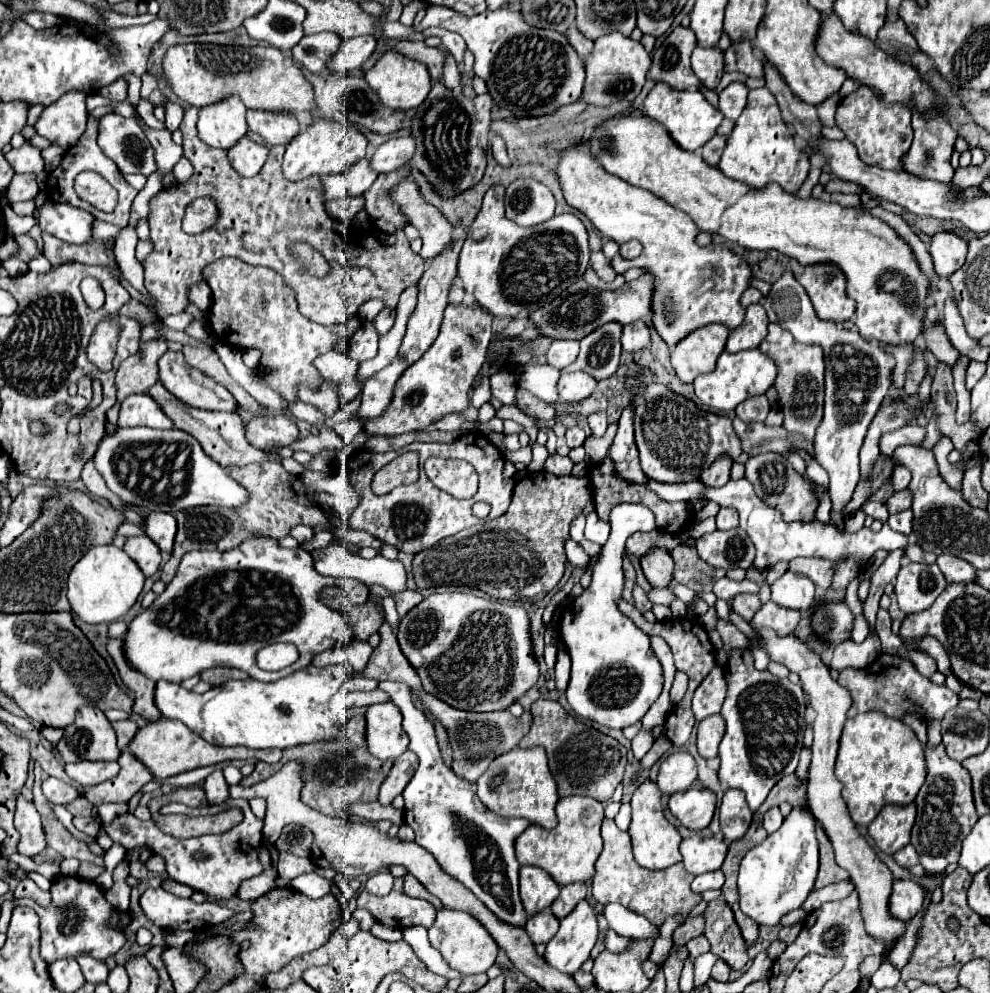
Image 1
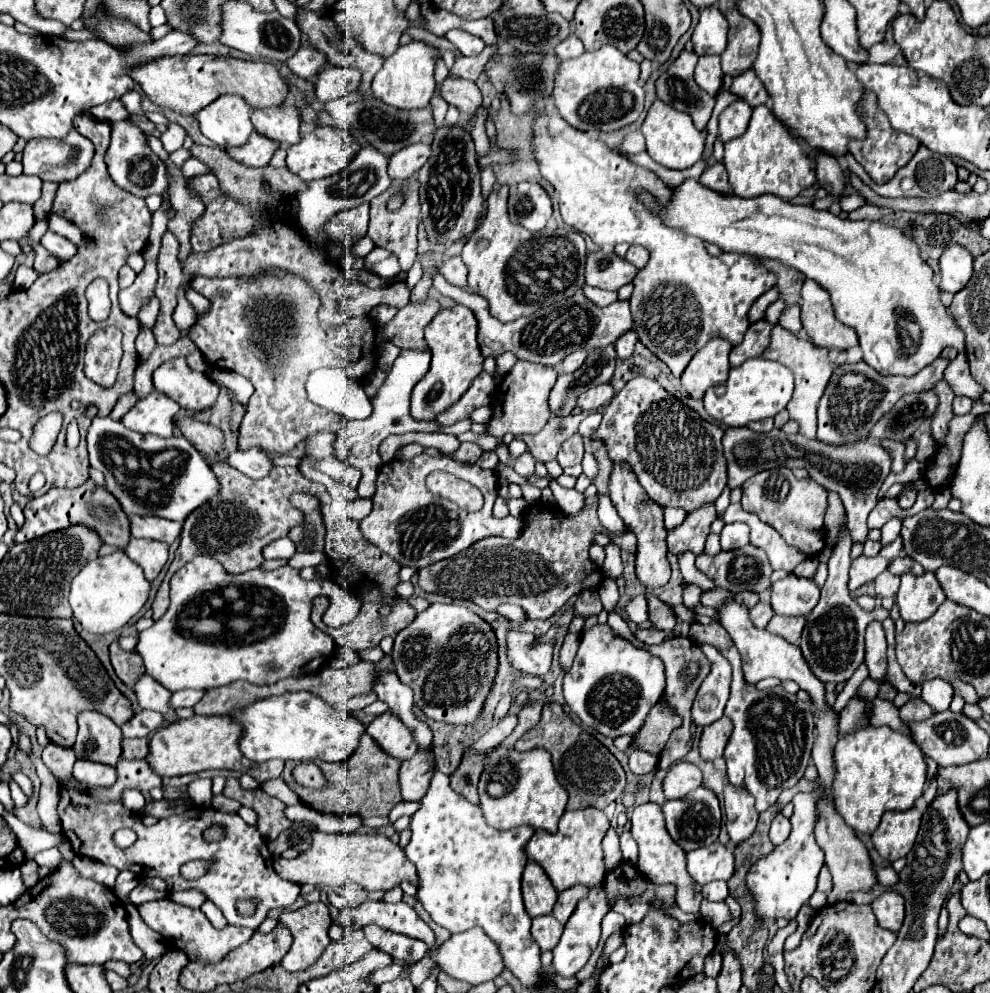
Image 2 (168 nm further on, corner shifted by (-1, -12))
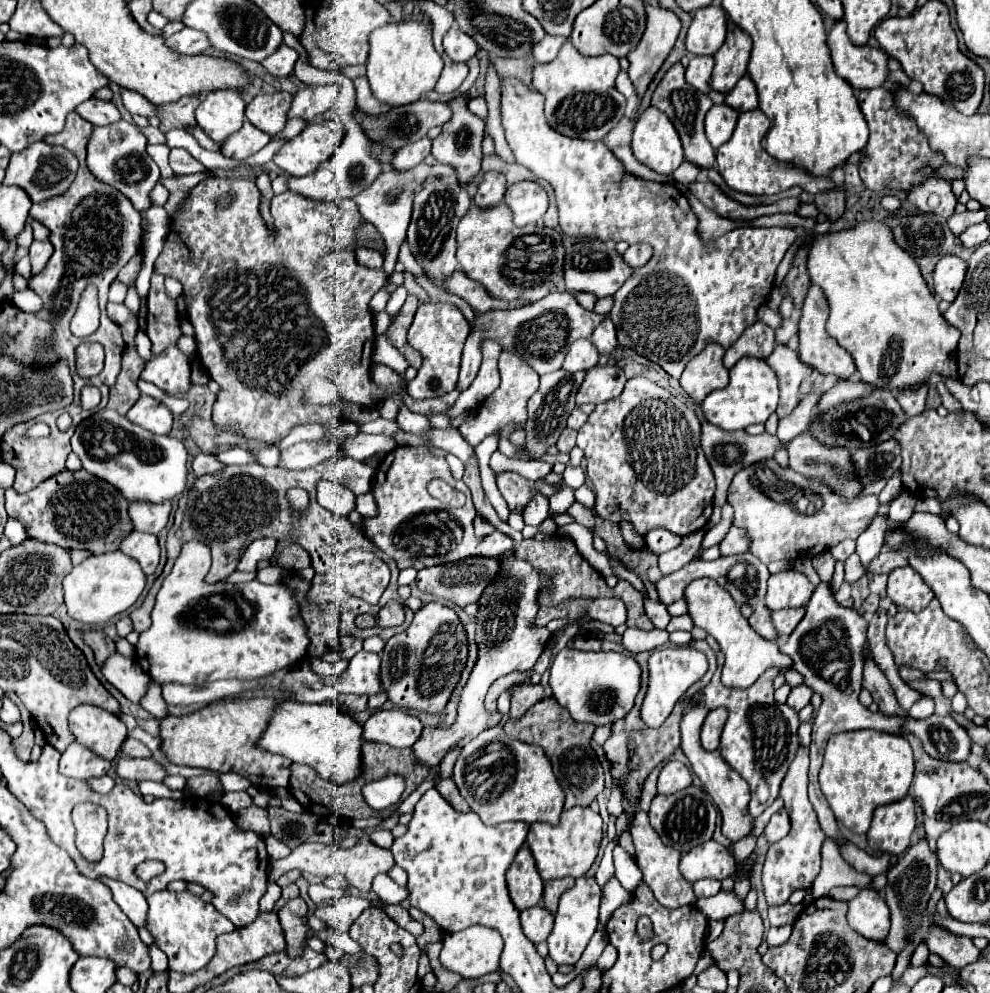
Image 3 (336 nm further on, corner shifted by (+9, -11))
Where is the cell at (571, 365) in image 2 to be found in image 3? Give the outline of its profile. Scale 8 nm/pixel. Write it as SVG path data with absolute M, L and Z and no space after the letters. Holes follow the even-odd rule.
M578 339L572 343L566 359L564 359L564 365L562 369L574 373L574 371L580 371L580 369L592 369L596 363L598 363L598 351L596 347L588 341L588 339Z

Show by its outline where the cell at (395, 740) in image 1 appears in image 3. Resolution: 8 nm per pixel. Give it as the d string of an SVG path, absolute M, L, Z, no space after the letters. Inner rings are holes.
M380 709L364 723L362 739L384 743L396 749L412 747L422 733L422 723L416 715L402 709Z

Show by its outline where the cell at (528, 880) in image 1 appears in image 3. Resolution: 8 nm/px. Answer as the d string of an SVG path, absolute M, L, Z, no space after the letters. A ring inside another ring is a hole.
M526 845L518 851L514 863L510 865L506 873L506 881L508 881L512 903L516 905L518 911L524 911L542 903L544 883L536 871L534 857L530 855L530 849Z

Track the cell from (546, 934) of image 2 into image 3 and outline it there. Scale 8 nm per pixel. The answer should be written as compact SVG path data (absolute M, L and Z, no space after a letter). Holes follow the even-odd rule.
M530 907L526 911L520 913L520 921L522 921L522 929L526 933L526 937L538 945L542 941L548 939L548 935L552 933L552 925L554 925L554 915L550 915L544 907Z

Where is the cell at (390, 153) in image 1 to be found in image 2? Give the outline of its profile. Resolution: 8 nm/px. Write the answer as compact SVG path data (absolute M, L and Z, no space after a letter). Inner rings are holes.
M422 142L396 152L394 156L390 156L390 164L388 164L390 178L392 180L408 180L414 172L418 172L426 164L430 154L432 154L432 148Z

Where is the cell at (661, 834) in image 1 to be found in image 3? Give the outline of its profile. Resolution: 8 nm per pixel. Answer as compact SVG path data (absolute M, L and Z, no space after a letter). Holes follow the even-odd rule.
M636 811L632 823L630 823L630 835L636 847L636 863L644 875L644 883L652 889L656 901L668 909L678 909L684 905L694 905L696 897L692 891L692 883L686 881L680 871L678 871L678 861L680 861L680 851L674 851L672 847L666 847L658 833L652 829L648 815L644 811Z

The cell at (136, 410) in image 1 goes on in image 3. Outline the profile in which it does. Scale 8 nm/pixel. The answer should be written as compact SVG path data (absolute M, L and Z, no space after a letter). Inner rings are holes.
M140 395L126 417L156 435L168 435L172 429L172 411L148 395Z

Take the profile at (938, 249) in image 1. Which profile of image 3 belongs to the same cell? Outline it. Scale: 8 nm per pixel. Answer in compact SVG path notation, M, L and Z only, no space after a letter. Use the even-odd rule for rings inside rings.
M944 255L934 269L934 291L940 299L952 303L966 275L966 263L956 255Z

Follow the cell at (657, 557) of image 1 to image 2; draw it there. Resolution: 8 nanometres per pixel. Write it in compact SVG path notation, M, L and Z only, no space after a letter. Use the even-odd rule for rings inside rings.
M616 464L612 468L610 498L612 498L620 518L624 520L624 524L638 538L638 546L636 546L636 576L638 576L638 580L648 590L662 588L670 580L670 564L666 560L666 530L664 530L664 522L662 522L662 508L656 506L652 500L648 500L646 492L640 488L636 476L624 464Z

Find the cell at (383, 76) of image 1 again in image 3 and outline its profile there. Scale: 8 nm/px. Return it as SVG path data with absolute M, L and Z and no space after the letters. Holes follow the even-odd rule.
M422 13L404 17L402 23L388 23L370 35L370 53L366 61L366 77L372 95L388 105L406 105L422 99L434 89L442 71L442 57L432 45L432 27Z

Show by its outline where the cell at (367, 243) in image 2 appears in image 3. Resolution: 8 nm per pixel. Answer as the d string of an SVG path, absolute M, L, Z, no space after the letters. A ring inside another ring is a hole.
M358 247L356 259L358 259L358 263L362 263L366 267L382 267L382 263L384 263L382 253L376 249L368 249L368 247Z

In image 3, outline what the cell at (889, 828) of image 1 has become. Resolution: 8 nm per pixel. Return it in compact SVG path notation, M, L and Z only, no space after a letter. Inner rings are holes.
M904 797L896 803L882 805L874 811L868 831L868 847L874 851L900 855L910 847L910 837L916 825L914 799Z

